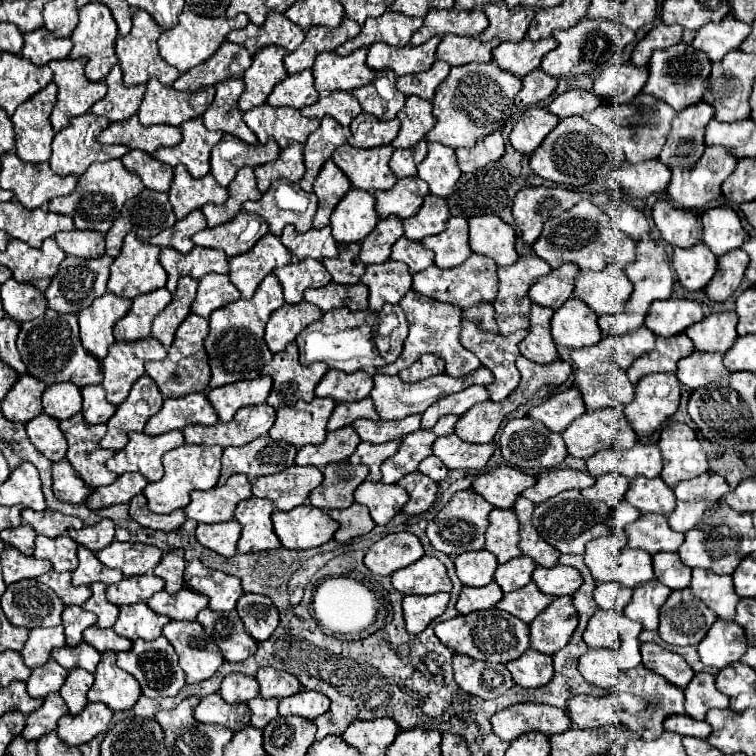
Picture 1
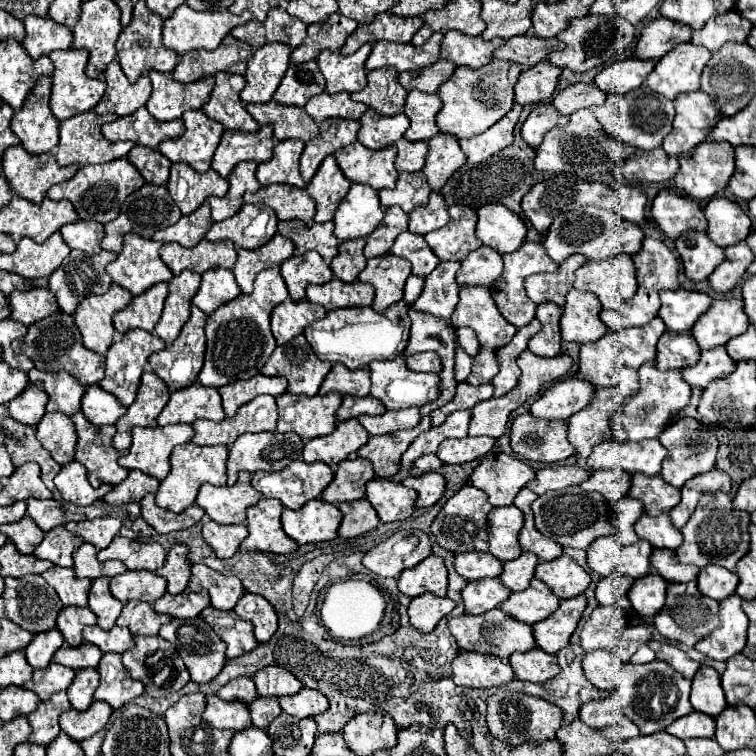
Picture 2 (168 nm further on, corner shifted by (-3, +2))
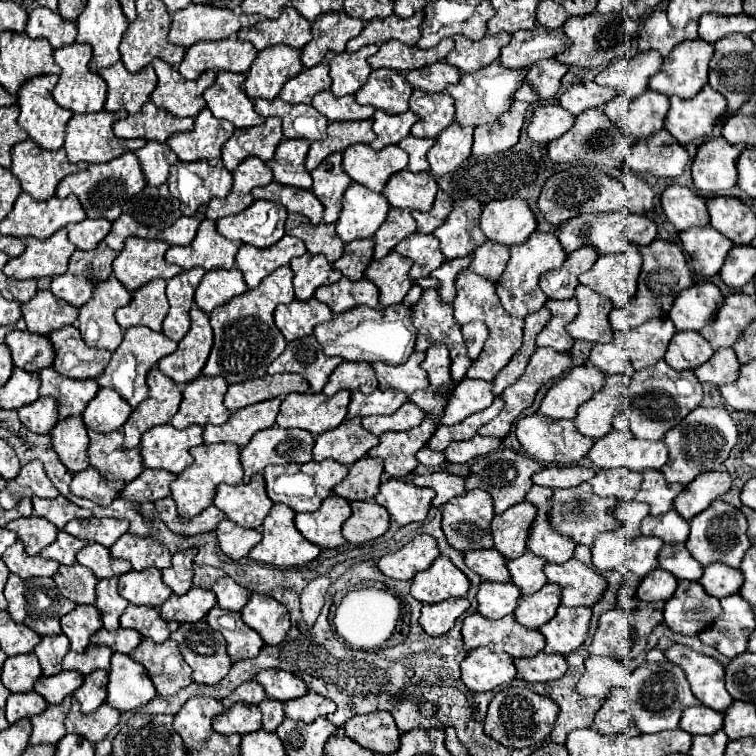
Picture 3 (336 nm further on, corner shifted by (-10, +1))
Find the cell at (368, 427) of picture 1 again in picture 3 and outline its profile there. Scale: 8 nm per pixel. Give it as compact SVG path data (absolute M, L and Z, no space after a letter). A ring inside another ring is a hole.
M407 401L405 405L401 405L393 415L371 415L371 417L363 417L363 427L367 431L371 431L373 435L381 435L385 431L407 431L417 427L423 421L425 413L411 401ZM367 425L377 425L373 429L369 429Z

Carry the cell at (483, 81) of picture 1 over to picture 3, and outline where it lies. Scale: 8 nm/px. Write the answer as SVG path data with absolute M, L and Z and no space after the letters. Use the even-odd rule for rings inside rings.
M499 61L475 73L463 73L459 83L447 87L449 95L455 99L455 121L459 125L471 125L471 127L491 125L503 113L507 113L507 109L513 103L515 91L523 83L523 77L525 77L525 69L509 69L509 67L503 67Z

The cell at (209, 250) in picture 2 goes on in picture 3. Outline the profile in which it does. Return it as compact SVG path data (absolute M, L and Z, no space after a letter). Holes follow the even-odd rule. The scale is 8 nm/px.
M203 219L197 237L187 247L169 247L165 253L167 263L181 265L185 271L191 267L211 269L231 269L235 267L235 255L243 243L219 237L215 231L215 221Z

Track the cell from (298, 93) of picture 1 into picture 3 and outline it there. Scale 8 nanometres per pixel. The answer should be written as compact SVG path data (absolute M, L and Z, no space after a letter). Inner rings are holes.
M323 61L291 77L291 81L283 85L279 97L287 103L311 103L313 95L325 89L331 89L331 77L329 77L329 65Z

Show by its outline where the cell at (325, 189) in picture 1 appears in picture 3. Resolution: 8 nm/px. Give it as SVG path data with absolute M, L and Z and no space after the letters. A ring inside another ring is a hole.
M341 153L329 155L313 173L313 193L315 197L323 203L325 223L337 223L339 213L341 213L341 201L351 185L349 175L341 167Z

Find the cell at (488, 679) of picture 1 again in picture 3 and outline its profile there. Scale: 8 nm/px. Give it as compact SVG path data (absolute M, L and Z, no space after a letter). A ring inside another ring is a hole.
M489 647L469 651L461 663L461 679L471 691L491 691L501 683L515 679L517 671L507 653L495 653Z

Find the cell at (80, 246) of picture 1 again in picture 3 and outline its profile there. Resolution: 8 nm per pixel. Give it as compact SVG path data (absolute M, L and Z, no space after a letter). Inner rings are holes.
M85 219L81 223L67 225L69 241L73 241L73 245L83 251L95 249L107 237L109 231L111 223L107 219Z

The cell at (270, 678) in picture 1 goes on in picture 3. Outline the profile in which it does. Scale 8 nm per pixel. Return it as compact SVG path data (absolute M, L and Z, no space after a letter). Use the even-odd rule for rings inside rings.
M265 669L257 673L255 679L265 687L269 699L289 701L289 699L303 697L307 693L305 681L301 681L301 677L283 669Z

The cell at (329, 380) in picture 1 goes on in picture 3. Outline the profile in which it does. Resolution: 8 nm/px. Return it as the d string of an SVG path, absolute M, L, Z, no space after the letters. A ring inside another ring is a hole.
M343 361L331 373L327 385L323 387L323 393L325 395L333 395L339 389L373 393L377 389L377 379L375 379L373 367L369 363L349 363L349 361Z

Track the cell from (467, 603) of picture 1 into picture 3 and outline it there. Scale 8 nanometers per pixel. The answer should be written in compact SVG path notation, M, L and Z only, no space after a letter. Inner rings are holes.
M483 581L477 591L477 603L479 603L479 613L487 619L501 619L509 613L515 611L517 599L521 591L515 583L491 583Z

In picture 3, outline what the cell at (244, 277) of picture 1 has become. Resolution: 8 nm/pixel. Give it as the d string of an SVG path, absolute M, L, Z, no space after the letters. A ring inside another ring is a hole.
M285 235L281 241L267 249L243 245L237 253L237 267L241 269L247 287L255 289L263 277L273 273L277 267L287 265L293 257L301 257L305 251L307 249L301 239Z

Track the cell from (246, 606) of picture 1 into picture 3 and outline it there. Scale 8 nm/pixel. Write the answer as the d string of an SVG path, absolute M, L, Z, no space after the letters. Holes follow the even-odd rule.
M259 593L251 595L249 603L241 609L241 617L251 629L255 629L261 635L261 639L267 645L281 643L291 625L287 607Z

